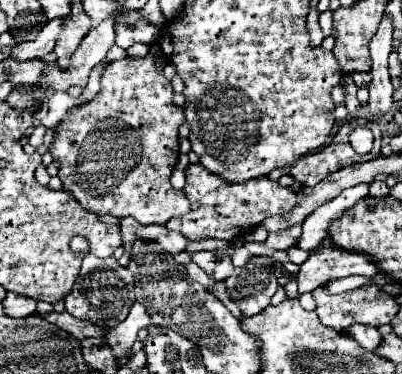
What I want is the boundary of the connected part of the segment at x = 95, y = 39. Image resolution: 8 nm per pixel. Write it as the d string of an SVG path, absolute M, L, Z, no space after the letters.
M105 19L99 27L91 29L75 55L71 57L71 63L67 69L49 67L45 71L45 85L53 87L55 91L67 91L69 87L85 87L89 73L95 65L99 65L105 59L105 53L115 45L115 29L113 21Z

